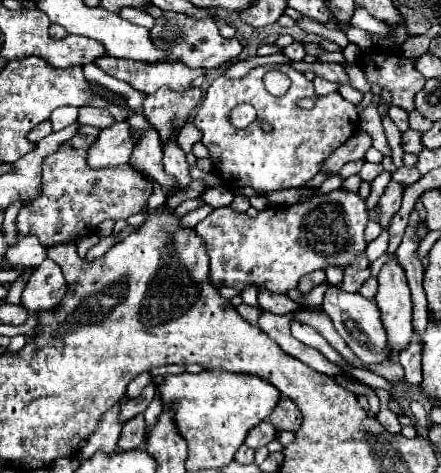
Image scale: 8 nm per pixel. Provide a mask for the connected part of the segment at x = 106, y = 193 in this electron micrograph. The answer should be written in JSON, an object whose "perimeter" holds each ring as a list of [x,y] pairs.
{"perimeter":[[[76,134],[44,160],[42,192],[38,198],[30,200],[30,204],[24,204],[16,216],[18,238],[36,236],[44,248],[50,248],[54,244],[78,242],[84,236],[96,234],[98,224],[108,218],[126,220],[128,216],[142,212],[152,194],[150,180],[130,164],[100,170],[90,168],[86,154],[94,140],[94,136]]]}

